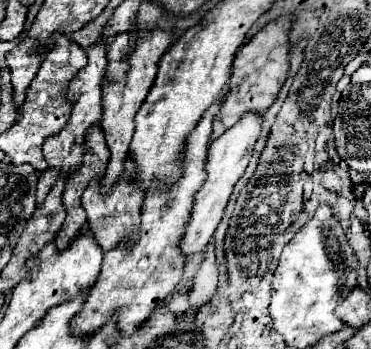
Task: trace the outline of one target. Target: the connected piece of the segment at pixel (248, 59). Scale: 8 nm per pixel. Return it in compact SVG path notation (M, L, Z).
M278 17L276 21L270 21L260 33L256 33L254 39L250 39L236 55L236 61L232 65L232 77L228 81L230 91L224 97L222 109L214 117L214 131L212 141L220 137L226 129L230 129L244 111L258 111L264 113L276 99L278 91L282 89L288 69L290 69L290 45L288 45L288 33L292 29L292 17Z

